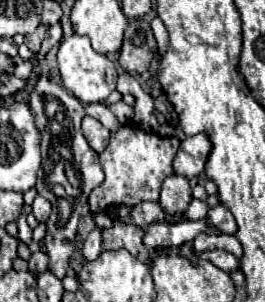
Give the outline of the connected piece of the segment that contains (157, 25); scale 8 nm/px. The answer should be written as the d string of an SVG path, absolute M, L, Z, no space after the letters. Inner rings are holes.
M155 17L151 21L151 29L155 33L155 39L157 39L157 45L159 45L159 53L157 53L157 63L163 59L165 51L167 51L167 29L163 25L163 21L159 17Z

